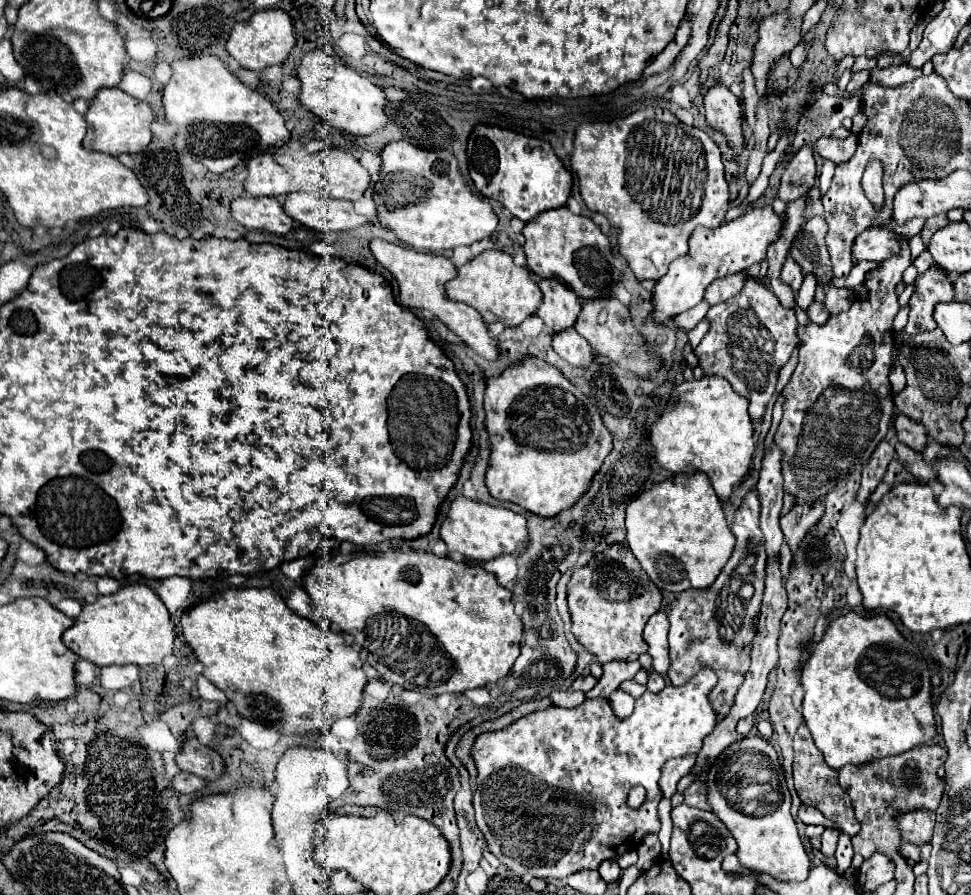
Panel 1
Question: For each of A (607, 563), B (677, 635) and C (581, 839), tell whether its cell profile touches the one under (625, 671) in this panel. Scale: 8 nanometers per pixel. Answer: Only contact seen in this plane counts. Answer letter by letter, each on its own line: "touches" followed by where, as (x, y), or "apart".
A: touches (614, 659)
B: apart
C: touches (597, 697)

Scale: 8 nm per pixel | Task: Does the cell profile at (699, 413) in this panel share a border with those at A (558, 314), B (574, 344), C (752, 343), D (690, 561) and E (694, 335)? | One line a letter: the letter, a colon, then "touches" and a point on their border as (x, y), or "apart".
A: apart
B: apart
C: touches (736, 393)
D: touches (708, 479)
E: apart

